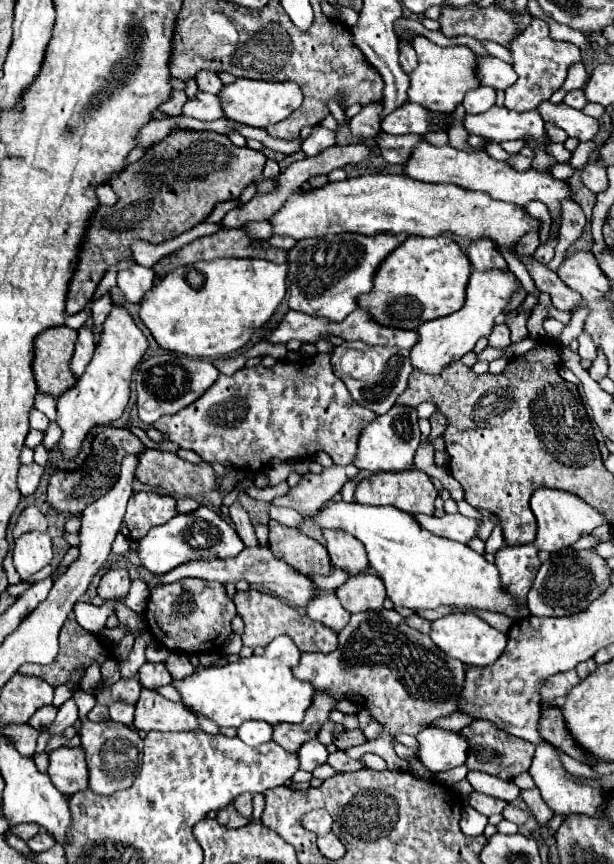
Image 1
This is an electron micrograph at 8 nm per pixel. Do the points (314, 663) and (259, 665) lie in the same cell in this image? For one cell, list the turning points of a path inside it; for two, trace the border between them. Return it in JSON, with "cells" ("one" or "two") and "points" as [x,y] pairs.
{"cells":"two","points":[[301,653],[300,663],[293,669],[294,676],[300,680],[311,682],[317,691]]}

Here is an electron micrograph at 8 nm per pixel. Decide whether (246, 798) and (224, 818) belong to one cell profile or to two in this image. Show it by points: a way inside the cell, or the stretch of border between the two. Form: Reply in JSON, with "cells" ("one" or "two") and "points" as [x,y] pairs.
{"cells":"two","points":[[233,803],[234,806],[237,808],[237,813],[242,813],[245,817],[248,817],[249,819]]}

